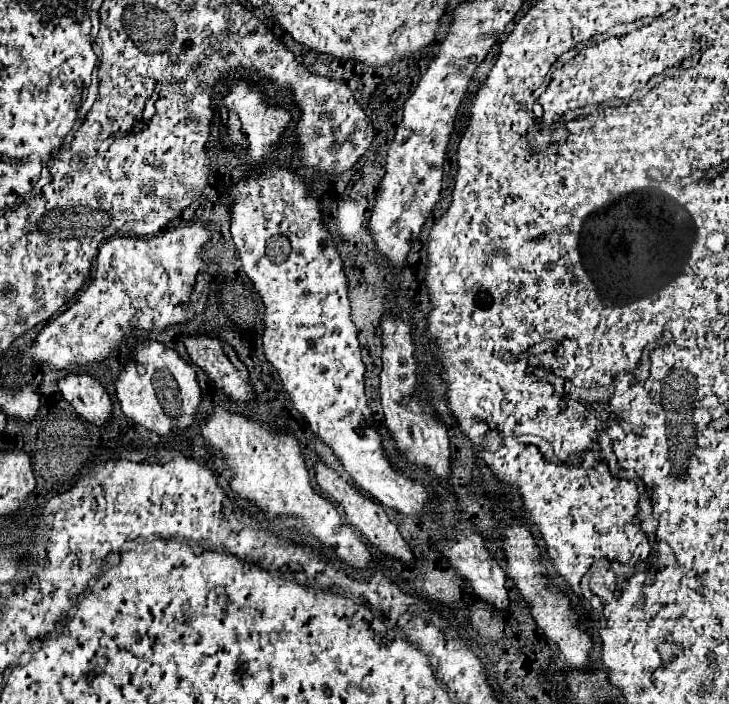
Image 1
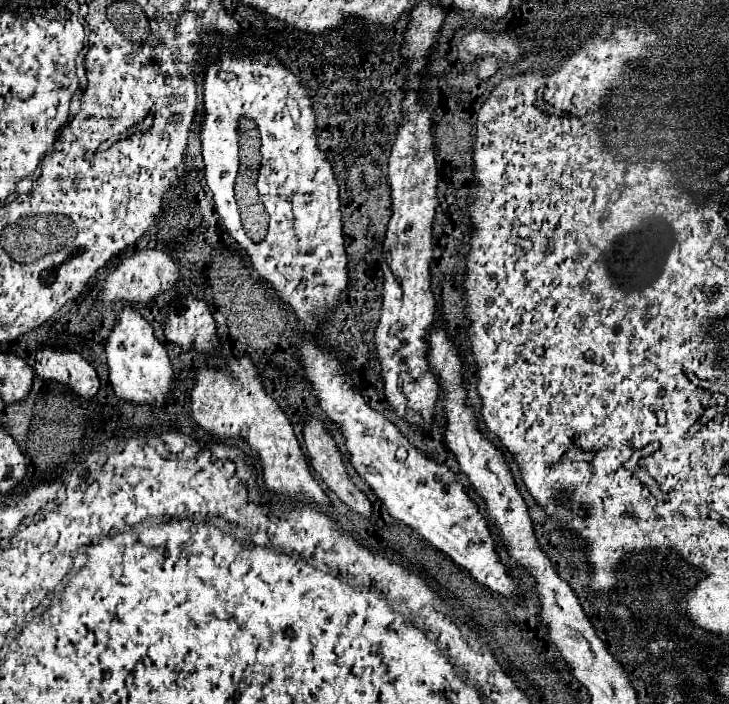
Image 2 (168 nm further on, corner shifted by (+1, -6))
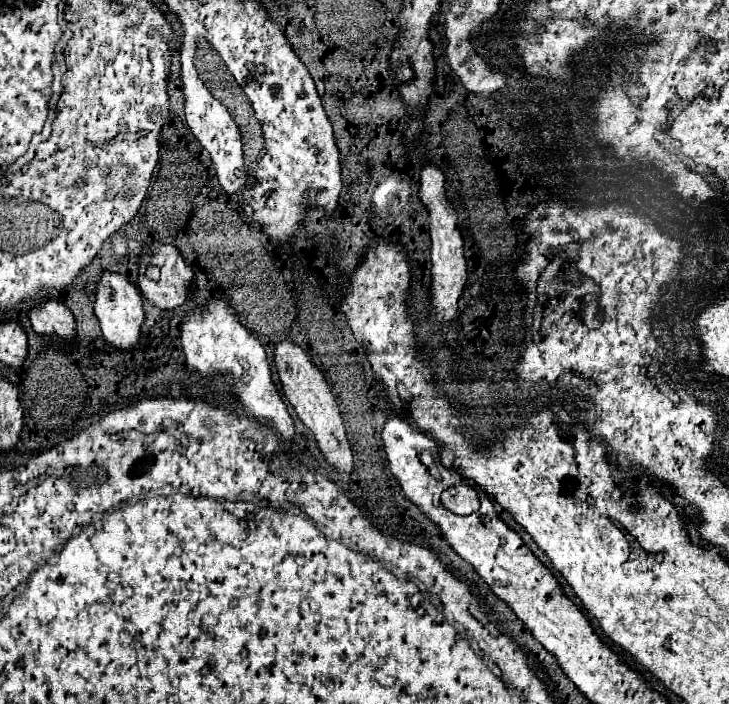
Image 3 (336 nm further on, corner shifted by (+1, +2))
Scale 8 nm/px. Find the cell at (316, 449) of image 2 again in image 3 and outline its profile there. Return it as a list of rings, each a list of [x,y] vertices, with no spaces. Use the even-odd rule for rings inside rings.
[[[282,341],[282,343],[276,345],[274,365],[276,365],[276,371],[278,371],[278,377],[280,377],[282,391],[284,391],[286,399],[292,403],[292,407],[296,409],[302,423],[314,433],[322,455],[338,471],[350,473],[352,471],[352,449],[350,449],[350,443],[348,443],[348,437],[346,437],[340,407],[334,401],[334,395],[332,395],[330,385],[326,383],[322,371],[312,363],[310,355],[292,341]]]

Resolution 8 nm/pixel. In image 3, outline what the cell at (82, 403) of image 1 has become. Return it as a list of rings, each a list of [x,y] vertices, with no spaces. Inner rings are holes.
[[[46,299],[44,303],[32,307],[28,311],[28,319],[32,329],[40,335],[58,335],[64,341],[72,341],[74,335],[74,317],[70,309],[60,299]]]

